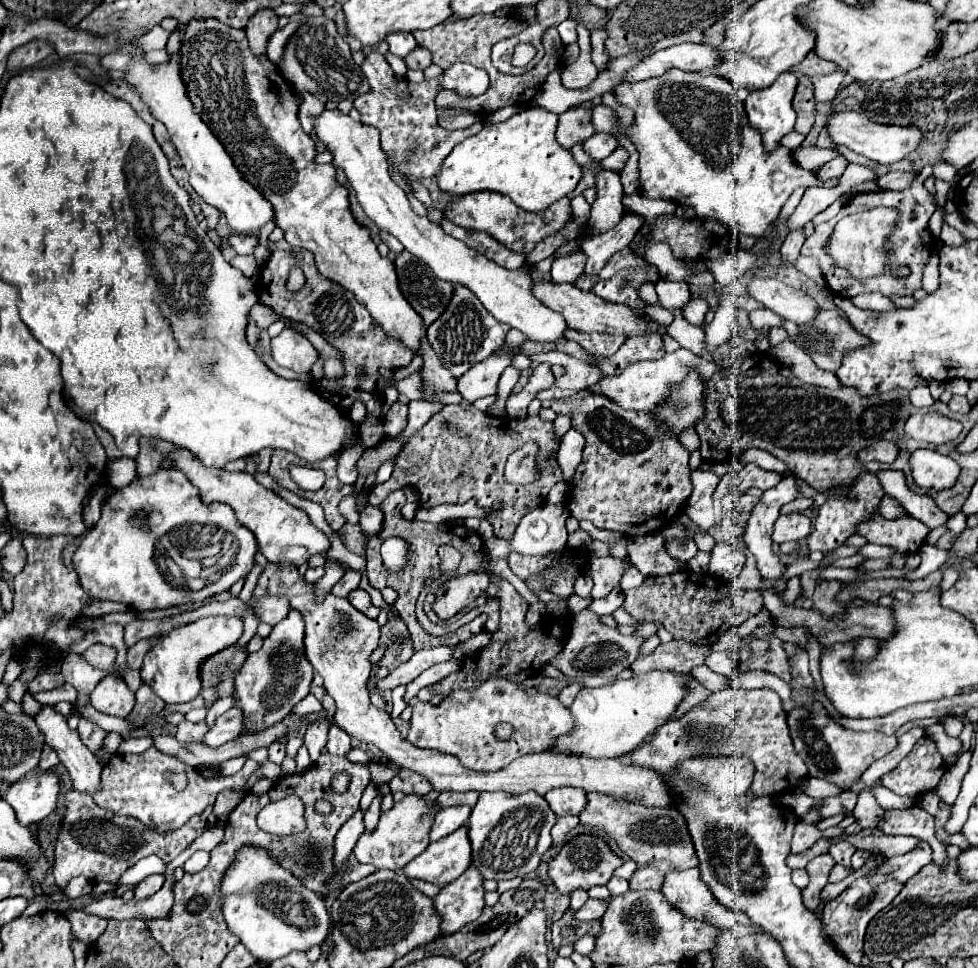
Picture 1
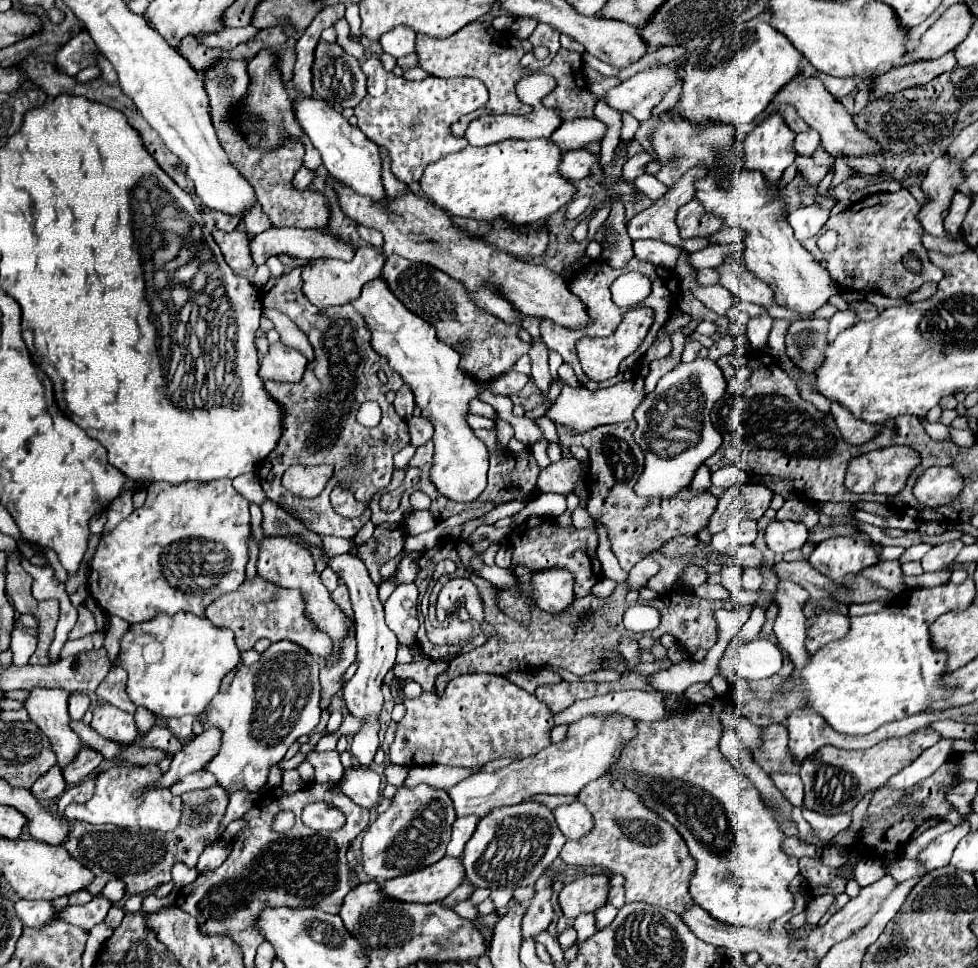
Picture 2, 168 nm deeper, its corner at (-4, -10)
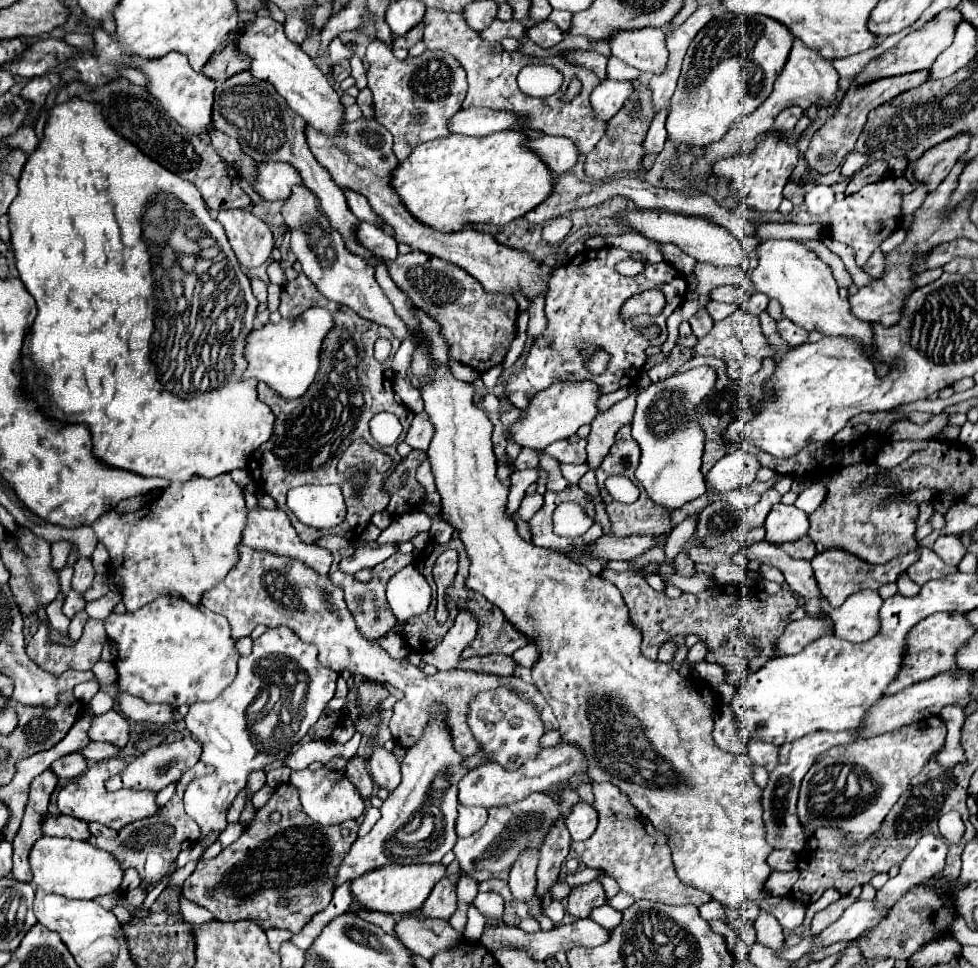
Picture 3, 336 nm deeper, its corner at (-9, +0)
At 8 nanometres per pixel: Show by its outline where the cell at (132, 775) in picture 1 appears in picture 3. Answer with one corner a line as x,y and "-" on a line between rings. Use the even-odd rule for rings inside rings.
113,757
113,759
105,759
99,763
93,763
85,773
81,773
79,777
75,777
73,781
69,781
67,785
61,787
61,791
57,793
57,807
61,815
71,815
75,819
81,819
85,823
101,823
107,825
111,829
121,829
133,821
145,819
149,815
157,813
157,805
155,805
155,795
151,791
131,791
131,789
121,789
115,793
105,791
105,781
117,773
123,771
127,763

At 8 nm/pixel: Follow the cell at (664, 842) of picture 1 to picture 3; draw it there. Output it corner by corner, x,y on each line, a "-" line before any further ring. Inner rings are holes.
591,783
595,793
595,809
599,811
597,831
581,843
571,843
571,849
579,855
579,861
589,869
599,869
603,875
613,877
621,891
635,899
649,899
666,905
682,906
693,904
697,907
709,901
703,891
686,886
678,879
667,839
657,831
641,813
633,811
629,799
617,791
611,783

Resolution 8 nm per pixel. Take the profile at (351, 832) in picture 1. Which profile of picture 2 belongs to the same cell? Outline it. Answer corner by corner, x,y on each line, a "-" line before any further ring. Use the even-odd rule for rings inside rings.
354,767
350,771
344,771
344,783
342,791
360,807
366,811
376,809
378,799
380,799
380,775
364,769
364,767

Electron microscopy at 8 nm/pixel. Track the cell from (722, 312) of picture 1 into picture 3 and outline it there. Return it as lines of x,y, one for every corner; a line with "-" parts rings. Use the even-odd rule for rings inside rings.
695,367
649,385
637,397
631,433
641,447
641,463
635,471
635,477
645,487
649,499
667,511
675,511
707,491
705,475
701,473
705,435
693,411
713,389
713,385
715,371
711,367

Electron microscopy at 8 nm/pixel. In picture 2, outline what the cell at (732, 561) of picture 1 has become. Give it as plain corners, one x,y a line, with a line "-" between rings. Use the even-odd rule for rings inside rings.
742,569
742,585
744,585
744,589
758,591
762,585
762,577
760,577
758,569

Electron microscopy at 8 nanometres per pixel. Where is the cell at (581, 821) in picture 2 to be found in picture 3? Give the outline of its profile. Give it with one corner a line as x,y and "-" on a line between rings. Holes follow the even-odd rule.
581,801
573,807
573,811
569,813
565,823
567,823
567,829
569,829
573,841
585,841
597,829
597,811
595,811
595,807

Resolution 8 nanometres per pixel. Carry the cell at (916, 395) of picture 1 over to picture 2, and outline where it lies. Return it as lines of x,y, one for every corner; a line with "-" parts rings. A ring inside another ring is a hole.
920,417
920,423
924,425
926,433
928,433
932,439
936,439
936,441
950,439
950,435
948,435
948,427
946,427
946,425
942,425
942,423
930,423
926,417

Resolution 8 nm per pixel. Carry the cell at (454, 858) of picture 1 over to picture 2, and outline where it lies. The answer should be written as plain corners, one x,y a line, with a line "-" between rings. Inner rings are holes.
444,855
438,863
414,873
384,881
384,893
398,901
412,903
442,903
466,879
460,857

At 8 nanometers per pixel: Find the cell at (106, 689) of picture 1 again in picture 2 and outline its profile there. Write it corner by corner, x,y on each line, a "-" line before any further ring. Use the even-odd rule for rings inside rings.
110,703
96,705
92,713
94,713
94,719
92,719
90,725
106,739
112,739
116,743
128,745
138,735
134,715
114,707

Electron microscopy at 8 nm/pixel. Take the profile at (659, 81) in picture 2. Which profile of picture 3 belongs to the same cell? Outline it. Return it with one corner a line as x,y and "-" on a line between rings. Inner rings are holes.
603,81
591,93
591,109
597,121
609,121
633,93
631,81

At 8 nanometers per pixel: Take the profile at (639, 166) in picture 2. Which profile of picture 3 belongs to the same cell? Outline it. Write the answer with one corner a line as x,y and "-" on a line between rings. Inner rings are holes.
667,109
659,111
649,127
649,133
647,133
647,139
645,139
645,151
647,153
661,153
663,151
663,145
665,145
665,139
667,139
667,129
665,129
665,119
667,119

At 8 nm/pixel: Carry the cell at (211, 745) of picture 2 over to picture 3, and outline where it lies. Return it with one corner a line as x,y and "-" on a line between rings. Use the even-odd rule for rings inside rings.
183,737
181,741
173,741
173,743
161,743
149,751
145,751
143,755
135,757
125,771
121,771
119,775
111,777
105,783
107,791
117,791
117,789
135,789
135,791
153,791
159,793
161,789
165,789
171,783
177,783
181,779
181,775
191,769
201,757
201,743
197,743
193,737

